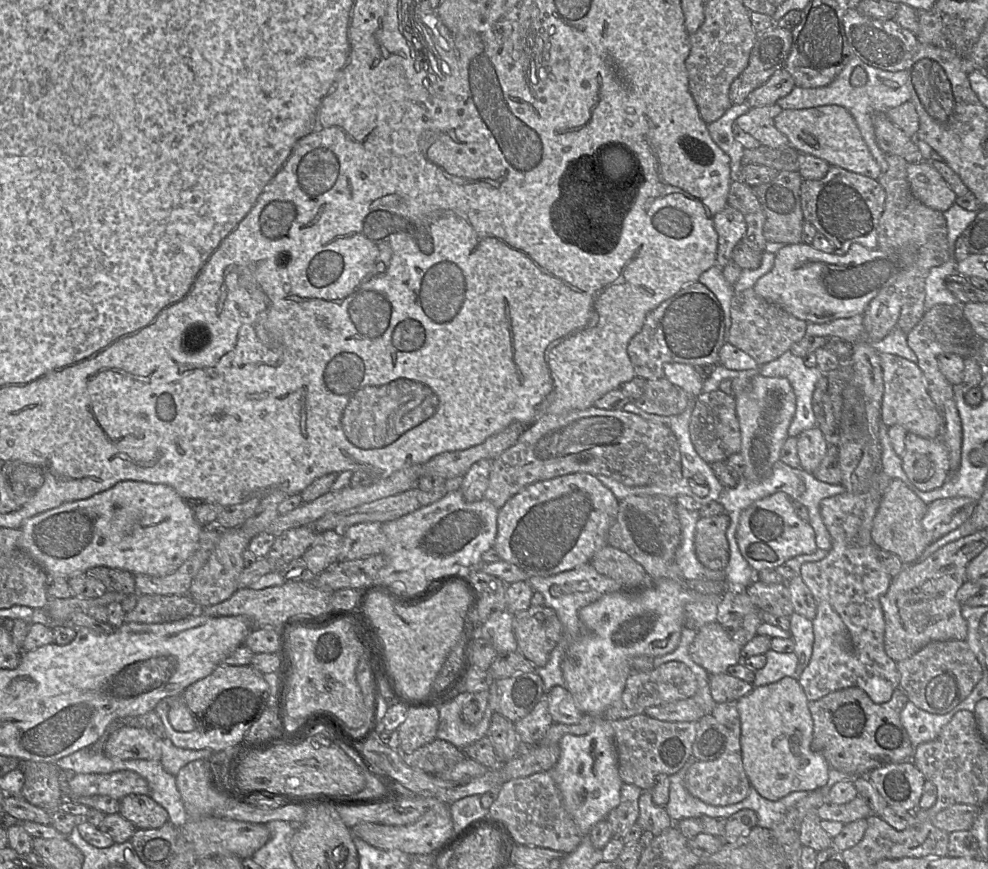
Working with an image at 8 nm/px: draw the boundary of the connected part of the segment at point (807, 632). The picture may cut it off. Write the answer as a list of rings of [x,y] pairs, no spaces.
[[[795,612],[789,617],[789,621],[790,633],[795,644],[793,652],[798,658],[796,675],[800,677],[803,670],[809,664],[813,653],[813,623],[812,620],[809,620],[806,617]]]

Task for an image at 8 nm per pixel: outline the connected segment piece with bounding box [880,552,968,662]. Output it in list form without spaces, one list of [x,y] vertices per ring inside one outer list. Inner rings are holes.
[[[935,552],[923,561],[905,564],[880,599],[885,619],[885,652],[895,662],[909,659],[929,643],[965,641],[967,638],[968,625],[962,616],[962,603],[953,601],[953,608],[939,607],[938,599],[934,597],[936,585],[927,580],[939,573],[939,567],[932,559],[934,556]]]

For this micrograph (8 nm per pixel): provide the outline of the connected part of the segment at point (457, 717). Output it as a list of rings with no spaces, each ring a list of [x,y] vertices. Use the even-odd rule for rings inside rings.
[[[462,692],[462,693],[459,693],[458,695],[456,695],[455,698],[453,698],[448,703],[443,704],[443,705],[438,707],[439,708],[439,724],[438,724],[437,734],[436,734],[437,739],[445,740],[445,741],[453,744],[454,746],[456,746],[458,749],[464,750],[467,746],[469,746],[472,743],[478,741],[479,739],[483,738],[484,736],[487,736],[488,729],[489,729],[489,726],[490,726],[490,723],[491,723],[491,718],[492,718],[492,715],[494,713],[492,708],[489,705],[489,700],[488,700],[488,705],[487,705],[487,707],[484,711],[482,719],[476,725],[466,724],[462,720],[461,714],[462,714],[463,707],[467,703],[469,703],[470,701],[473,701],[473,699],[474,699],[474,693]]]

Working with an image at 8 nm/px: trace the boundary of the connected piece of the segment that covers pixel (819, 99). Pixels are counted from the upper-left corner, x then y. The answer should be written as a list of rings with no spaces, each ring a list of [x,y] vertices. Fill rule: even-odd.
[[[851,51],[848,63],[830,84],[818,88],[802,88],[795,86],[787,96],[778,99],[776,104],[778,104],[782,109],[804,109],[824,105],[838,105],[844,107],[854,118],[860,133],[873,158],[878,163],[881,172],[885,173],[888,170],[888,164],[885,158],[885,153],[878,147],[876,143],[872,116],[876,112],[886,113],[886,111],[889,109],[900,106],[904,102],[910,100],[907,79],[907,70],[891,72],[873,67],[863,62]],[[857,67],[864,69],[867,74],[867,81],[864,85],[854,87],[850,83],[850,76],[853,70]],[[885,80],[896,82],[897,87],[888,87],[884,83]]]

